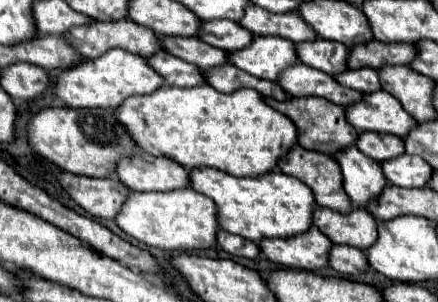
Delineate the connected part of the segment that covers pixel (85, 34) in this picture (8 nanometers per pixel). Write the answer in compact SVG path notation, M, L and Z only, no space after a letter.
M128 19L126 21L108 21L108 23L94 21L86 27L74 27L70 33L64 33L64 35L66 35L66 41L70 45L74 45L88 59L96 59L114 47L122 47L122 49L136 53L136 55L142 55L142 57L152 57L158 51L162 51L162 43L158 41L158 35L152 29L146 29L144 25L138 25L138 23L128 21Z

